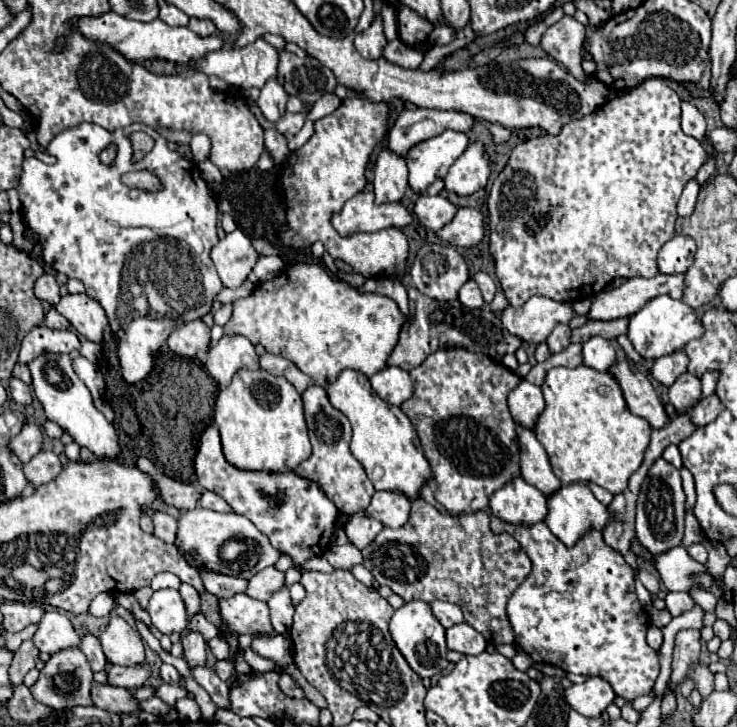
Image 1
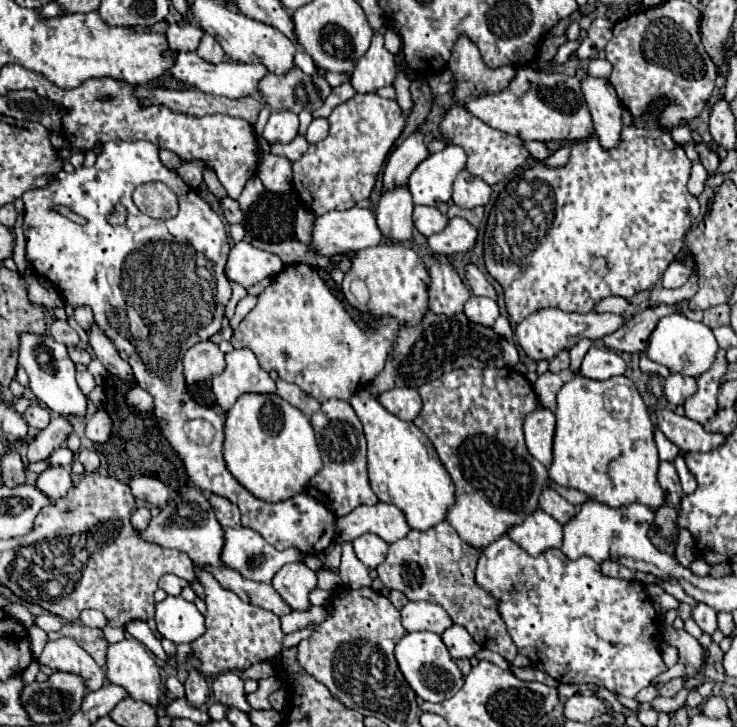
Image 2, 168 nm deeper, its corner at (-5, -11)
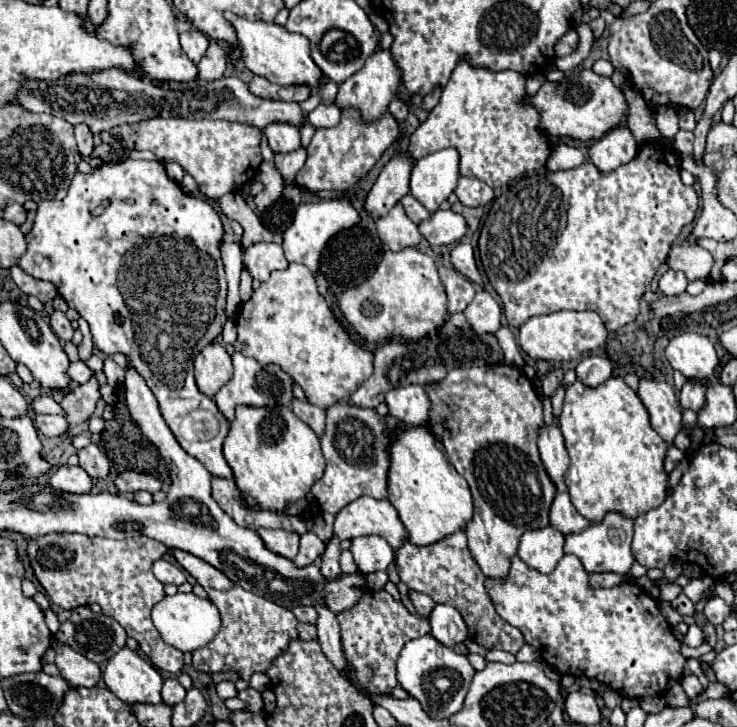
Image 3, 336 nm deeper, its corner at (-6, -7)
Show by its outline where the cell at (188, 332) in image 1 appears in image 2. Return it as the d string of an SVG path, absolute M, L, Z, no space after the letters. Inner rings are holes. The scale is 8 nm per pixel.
M203 340L191 346L183 356L183 374L187 378L187 384L205 382L223 370L225 370L223 352L211 340Z

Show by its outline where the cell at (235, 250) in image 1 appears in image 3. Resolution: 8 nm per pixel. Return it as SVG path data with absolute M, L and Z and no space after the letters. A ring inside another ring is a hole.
M260 242L244 248L244 266L250 270L252 278L266 282L274 270L288 268L288 260L284 258L284 250L274 242Z

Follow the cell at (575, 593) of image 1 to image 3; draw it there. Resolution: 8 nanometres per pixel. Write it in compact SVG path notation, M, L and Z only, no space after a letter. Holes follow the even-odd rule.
M514 556L508 578L486 578L486 590L494 602L496 612L506 622L516 626L524 634L526 642L540 650L542 660L560 674L596 678L622 696L634 700L662 696L672 684L682 680L686 658L680 652L680 640L672 634L668 620L658 608L658 602L634 582L624 582L616 588L592 588L588 584L588 572L576 556L564 556L550 574L540 574Z

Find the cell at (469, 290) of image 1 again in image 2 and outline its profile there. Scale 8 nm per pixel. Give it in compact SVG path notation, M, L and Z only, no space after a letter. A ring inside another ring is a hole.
M471 296L465 304L465 316L475 322L475 324L483 324L483 326L493 326L493 322L499 316L499 308L497 302L491 298L479 298L479 296Z

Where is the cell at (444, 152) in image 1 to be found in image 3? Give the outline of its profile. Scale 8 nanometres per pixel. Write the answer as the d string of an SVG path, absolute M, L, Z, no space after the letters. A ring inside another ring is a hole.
M446 148L418 160L410 176L410 194L434 214L458 184L458 152Z

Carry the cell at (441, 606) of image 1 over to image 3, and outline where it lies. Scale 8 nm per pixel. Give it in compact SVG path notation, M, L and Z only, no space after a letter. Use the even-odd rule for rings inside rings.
M410 590L410 602L414 604L414 608L416 608L416 612L418 612L418 616L428 616L430 612L432 612L432 608L434 608L434 600L428 596L428 594L422 594L422 592L416 592L416 590Z

